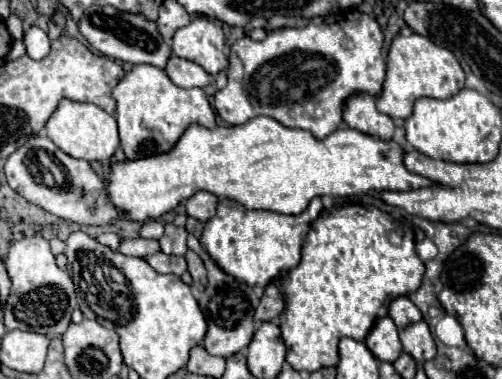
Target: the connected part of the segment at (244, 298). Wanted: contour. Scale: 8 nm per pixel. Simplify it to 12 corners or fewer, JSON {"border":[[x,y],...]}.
{"border":[[204,249],[208,285],[198,297],[204,347],[230,357],[254,335],[260,303]]}

